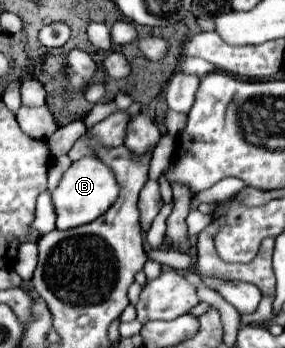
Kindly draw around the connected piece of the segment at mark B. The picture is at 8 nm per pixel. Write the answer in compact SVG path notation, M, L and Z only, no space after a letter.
M87 155L85 159L75 161L65 171L61 183L51 195L53 195L55 213L57 213L57 229L71 229L71 227L79 227L101 217L117 201L119 187L109 165L101 163L97 155Z

